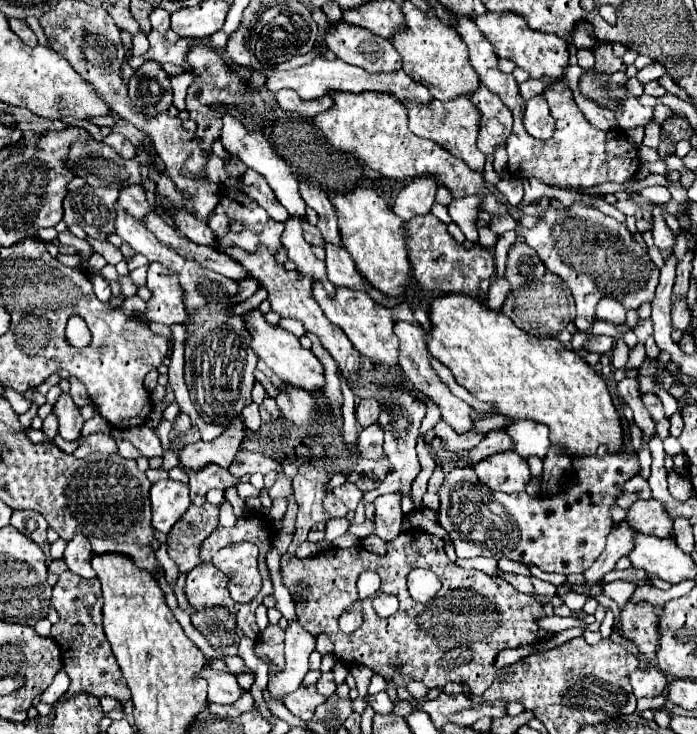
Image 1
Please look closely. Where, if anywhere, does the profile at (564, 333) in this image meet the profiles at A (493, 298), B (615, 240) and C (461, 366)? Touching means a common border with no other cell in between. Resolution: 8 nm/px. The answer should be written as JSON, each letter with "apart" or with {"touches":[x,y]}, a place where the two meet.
{"A":{"touches":[504,301]},"B":{"touches":[570,293]},"C":{"touches":[532,333]}}

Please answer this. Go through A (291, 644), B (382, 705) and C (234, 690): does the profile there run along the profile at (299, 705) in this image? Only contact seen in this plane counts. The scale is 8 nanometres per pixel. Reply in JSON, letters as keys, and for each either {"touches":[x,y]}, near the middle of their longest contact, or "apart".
{"A":{"touches":[290,693]},"B":"apart","C":"apart"}

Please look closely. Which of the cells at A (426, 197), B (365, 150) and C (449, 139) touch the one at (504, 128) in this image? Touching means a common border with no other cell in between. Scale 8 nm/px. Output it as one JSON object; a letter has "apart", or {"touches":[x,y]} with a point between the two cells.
{"A":"apart","B":{"touches":[486,181]},"C":{"touches":[478,134]}}

